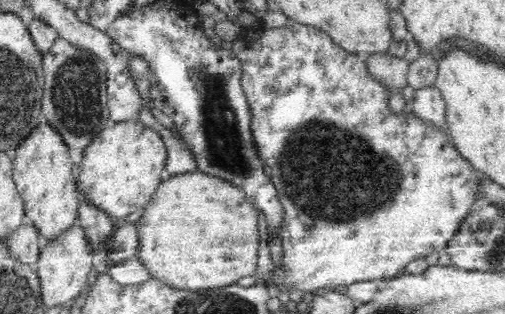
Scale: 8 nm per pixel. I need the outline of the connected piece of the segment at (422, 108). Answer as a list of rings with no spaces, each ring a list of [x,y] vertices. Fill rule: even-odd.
[[[435,85],[416,90],[412,111],[430,125],[441,128],[446,123],[446,101]]]

